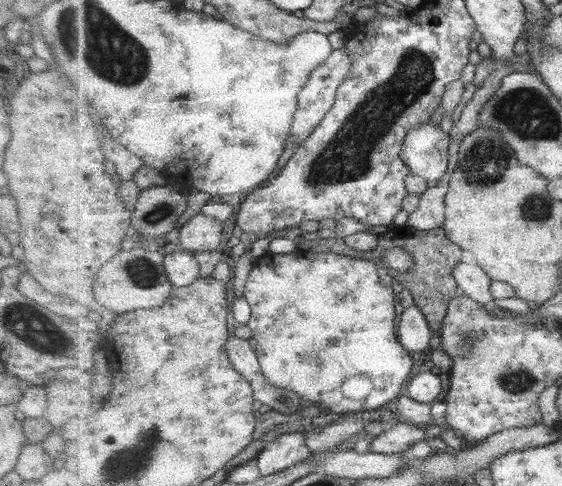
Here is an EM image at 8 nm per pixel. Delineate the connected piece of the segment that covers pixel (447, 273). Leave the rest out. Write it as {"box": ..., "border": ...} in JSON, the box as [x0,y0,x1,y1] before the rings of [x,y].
{"box":[377,226,463,332],"border":[[[403,226],[391,229],[391,232],[379,236],[377,260],[381,262],[385,258],[385,252],[389,252],[390,248],[395,247],[413,252],[415,265],[411,271],[405,273],[390,271],[392,278],[413,293],[414,304],[426,314],[431,331],[441,332],[448,315],[450,302],[463,296],[463,290],[458,285],[454,275],[455,268],[463,258],[463,249],[447,237],[443,227],[431,231],[419,231]]]}

